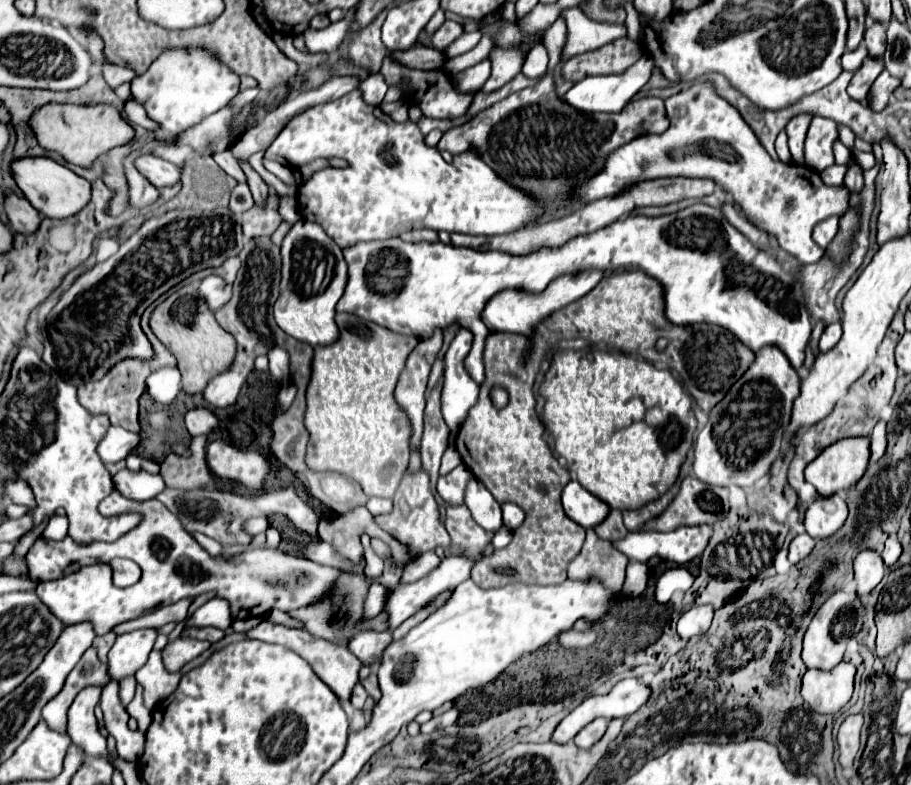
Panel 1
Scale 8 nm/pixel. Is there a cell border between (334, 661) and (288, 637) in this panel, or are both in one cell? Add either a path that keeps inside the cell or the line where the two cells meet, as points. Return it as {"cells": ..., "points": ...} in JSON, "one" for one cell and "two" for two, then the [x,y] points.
{"cells":"one","points":[[325,653]]}

